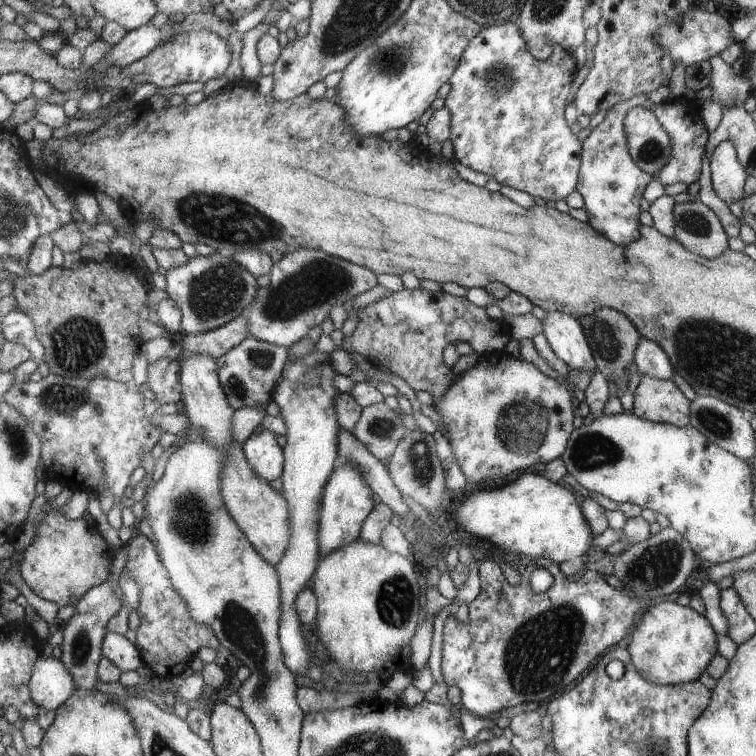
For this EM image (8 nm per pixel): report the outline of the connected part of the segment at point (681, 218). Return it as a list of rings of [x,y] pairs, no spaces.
[[[699,201],[676,203],[672,210],[676,241],[706,259],[714,259],[728,248],[728,236],[716,214]]]

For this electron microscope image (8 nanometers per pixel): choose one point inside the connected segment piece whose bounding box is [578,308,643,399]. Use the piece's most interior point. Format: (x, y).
(614, 340)

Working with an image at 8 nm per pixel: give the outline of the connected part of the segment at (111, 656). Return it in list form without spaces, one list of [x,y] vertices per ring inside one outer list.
[[[109,632],[102,644],[102,654],[108,658],[120,671],[140,671],[145,668],[141,652],[131,644],[124,635]]]

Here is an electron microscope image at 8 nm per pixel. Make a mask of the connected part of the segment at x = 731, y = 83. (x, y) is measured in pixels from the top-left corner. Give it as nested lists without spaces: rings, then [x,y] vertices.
[[[720,55],[712,57],[711,81],[708,87],[712,90],[712,98],[722,107],[744,106],[752,96],[752,83],[745,77],[738,76],[730,64],[726,64]]]

